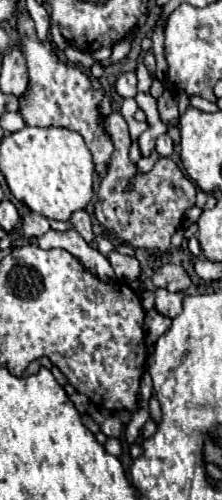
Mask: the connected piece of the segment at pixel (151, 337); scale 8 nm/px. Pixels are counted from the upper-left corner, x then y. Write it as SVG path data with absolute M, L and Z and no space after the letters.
M154 309L146 313L144 317L144 331L146 331L146 341L148 343L156 343L168 329L170 329L172 321L168 317L162 317L160 313L156 313Z

